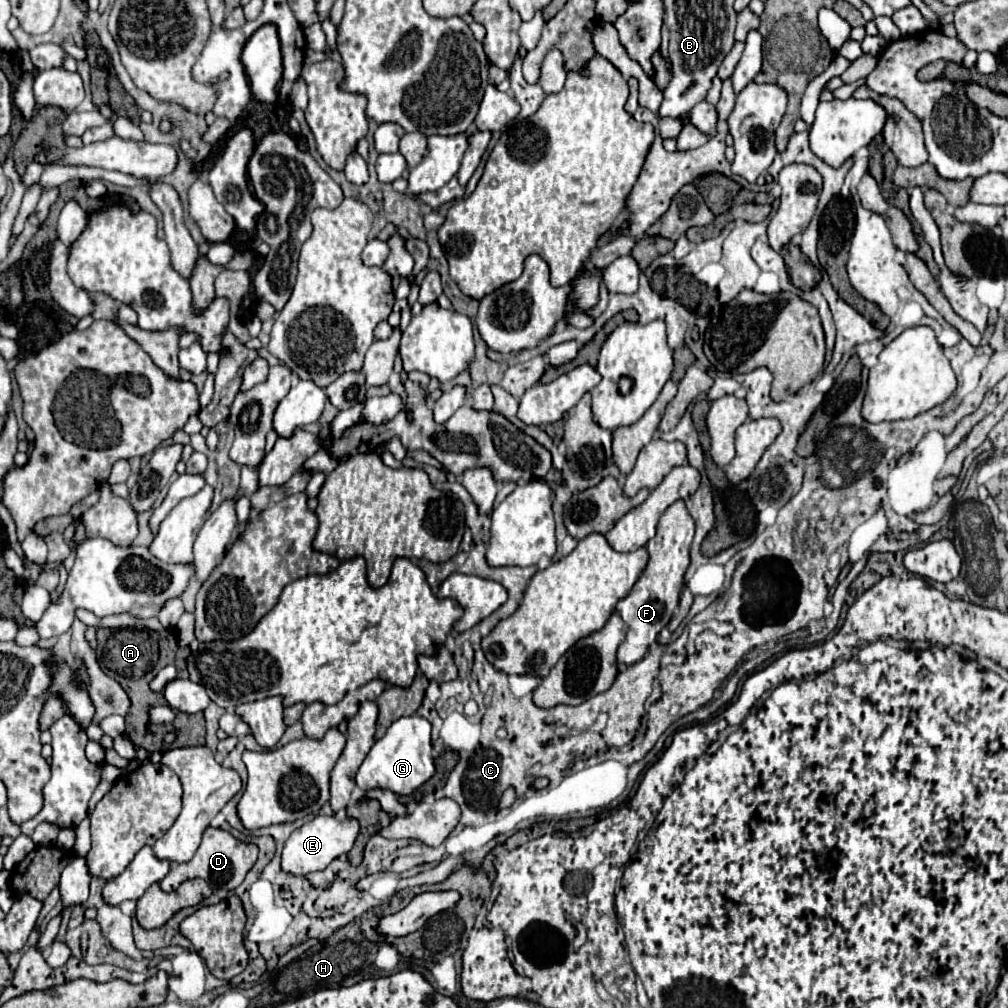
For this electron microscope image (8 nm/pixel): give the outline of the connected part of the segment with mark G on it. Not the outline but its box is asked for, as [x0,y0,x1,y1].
[357,715,435,795]

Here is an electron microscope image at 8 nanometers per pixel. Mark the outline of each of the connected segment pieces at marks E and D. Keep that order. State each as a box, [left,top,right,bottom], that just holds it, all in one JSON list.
[[281,815,359,877],[159,827,257,891]]

